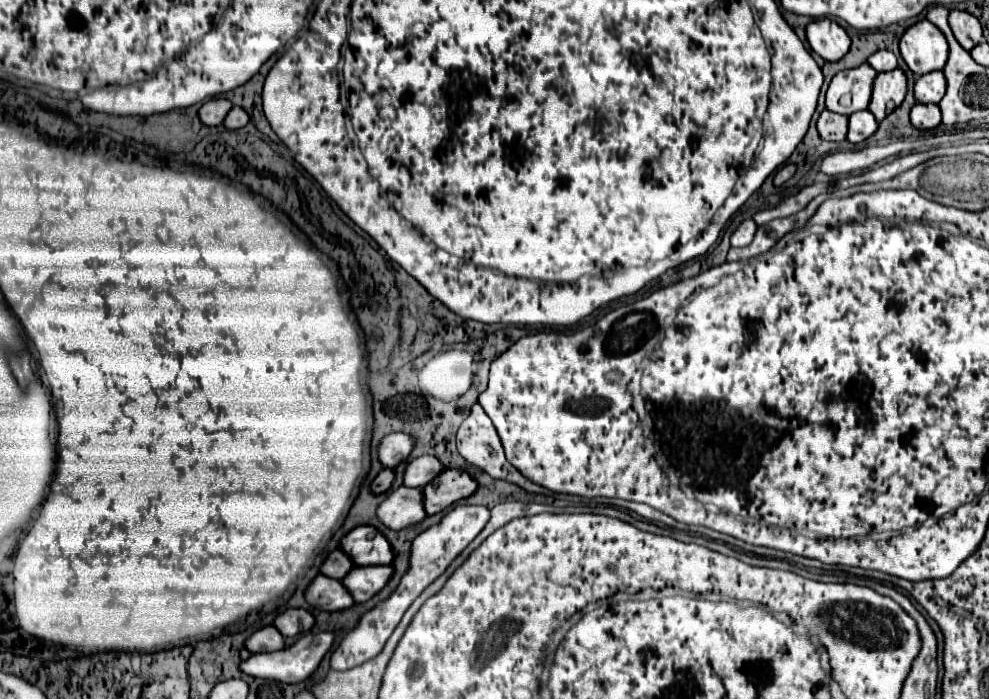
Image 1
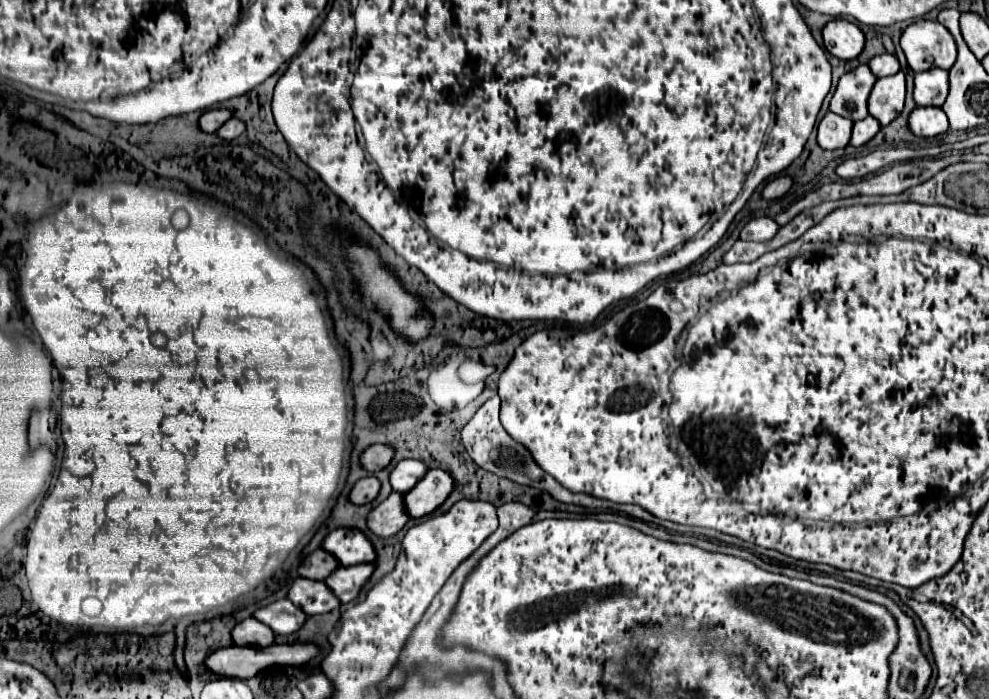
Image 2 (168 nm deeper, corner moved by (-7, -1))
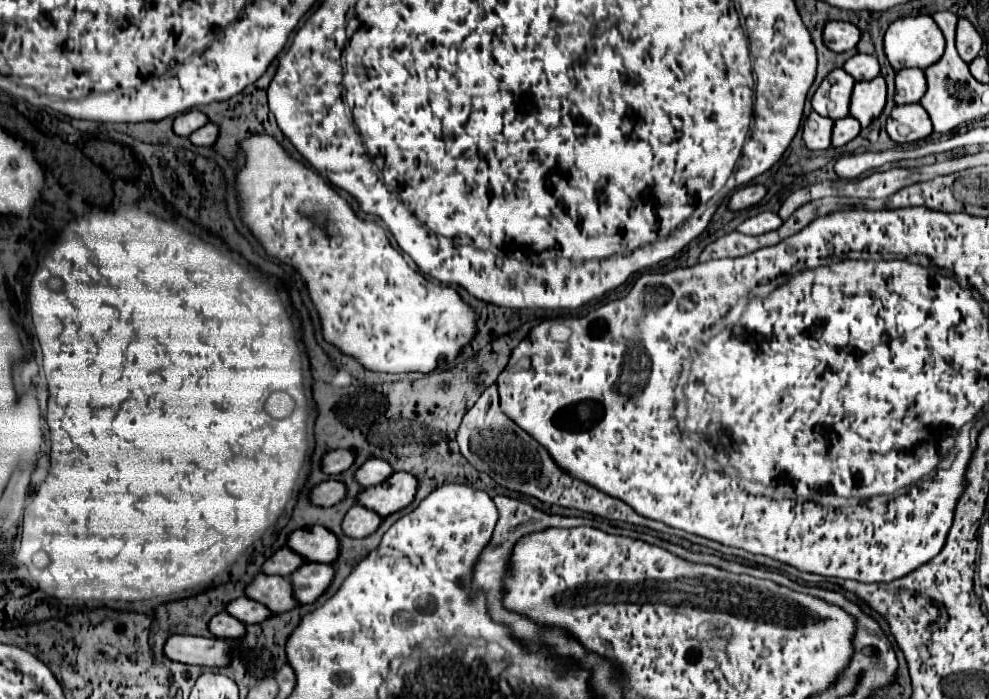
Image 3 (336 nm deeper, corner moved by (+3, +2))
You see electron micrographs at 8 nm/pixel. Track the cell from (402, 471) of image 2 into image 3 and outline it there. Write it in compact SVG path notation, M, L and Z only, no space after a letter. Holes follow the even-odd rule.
M373 458L373 460L367 460L367 462L355 472L355 478L361 482L361 486L369 488L369 486L383 484L393 472L395 472L395 470L393 470L393 466L391 466L387 460Z

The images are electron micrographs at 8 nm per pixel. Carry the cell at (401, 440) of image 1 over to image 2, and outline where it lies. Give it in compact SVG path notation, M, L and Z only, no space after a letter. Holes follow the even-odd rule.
M371 445L371 447L367 447L367 451L361 453L359 463L361 463L361 467L363 467L365 471L377 473L377 471L381 471L383 467L389 465L391 455L393 455L393 451L391 451L389 445Z

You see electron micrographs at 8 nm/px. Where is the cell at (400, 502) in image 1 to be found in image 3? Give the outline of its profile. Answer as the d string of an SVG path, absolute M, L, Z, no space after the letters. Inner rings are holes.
M355 504L343 518L343 532L351 538L365 538L373 534L381 524L381 516L361 504Z

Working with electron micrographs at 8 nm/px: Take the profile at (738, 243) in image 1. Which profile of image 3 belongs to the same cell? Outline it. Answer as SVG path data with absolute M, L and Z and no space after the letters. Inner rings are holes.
M761 212L753 218L747 218L737 226L737 232L747 234L747 236L759 236L765 232L771 232L781 226L781 218L775 212Z

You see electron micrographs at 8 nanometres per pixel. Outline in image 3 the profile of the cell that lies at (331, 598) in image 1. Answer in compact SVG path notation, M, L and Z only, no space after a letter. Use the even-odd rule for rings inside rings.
M259 574L249 586L247 586L247 596L267 604L269 610L273 610L275 614L281 612L289 612L293 608L299 606L295 594L293 594L293 584L289 578L283 576L265 576Z

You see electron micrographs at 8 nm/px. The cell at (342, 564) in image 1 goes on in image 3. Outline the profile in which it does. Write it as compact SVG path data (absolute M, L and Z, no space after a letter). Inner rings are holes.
M281 548L263 564L263 572L265 574L279 574L279 576L289 578L303 564L305 564L305 560L297 552L293 552L291 548Z

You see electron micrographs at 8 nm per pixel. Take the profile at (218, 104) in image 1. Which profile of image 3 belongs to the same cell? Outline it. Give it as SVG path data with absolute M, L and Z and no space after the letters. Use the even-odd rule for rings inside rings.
M191 110L191 112L183 112L183 114L179 114L179 116L175 118L173 130L175 130L175 134L179 134L179 136L189 136L191 132L195 132L195 130L201 128L201 126L205 126L207 122L209 122L209 118L207 118L203 112Z

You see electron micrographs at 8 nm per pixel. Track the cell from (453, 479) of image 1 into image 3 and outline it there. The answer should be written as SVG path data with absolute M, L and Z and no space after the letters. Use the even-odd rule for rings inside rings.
M395 472L385 484L365 488L359 494L359 504L375 510L381 516L391 516L407 508L417 494L419 480L409 472Z

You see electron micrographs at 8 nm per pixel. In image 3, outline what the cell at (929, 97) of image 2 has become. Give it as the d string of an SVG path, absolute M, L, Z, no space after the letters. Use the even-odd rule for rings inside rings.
M919 68L899 70L895 82L897 82L897 92L895 92L895 102L897 104L919 102L923 98L923 94L927 92L925 72L919 70Z

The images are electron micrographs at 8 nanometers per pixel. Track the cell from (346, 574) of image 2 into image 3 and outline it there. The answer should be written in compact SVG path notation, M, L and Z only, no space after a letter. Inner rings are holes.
M307 562L291 576L291 584L301 604L313 604L321 594L325 594L333 578L335 578L335 568L331 564Z

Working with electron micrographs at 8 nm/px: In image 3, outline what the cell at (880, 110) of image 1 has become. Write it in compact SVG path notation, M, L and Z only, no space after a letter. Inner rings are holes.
M877 76L869 82L855 82L851 96L851 116L859 120L863 128L867 128L873 120L877 120L885 108L887 86L885 78Z

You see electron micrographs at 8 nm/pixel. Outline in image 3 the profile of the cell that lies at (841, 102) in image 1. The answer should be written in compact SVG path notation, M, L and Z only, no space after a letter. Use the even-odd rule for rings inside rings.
M835 68L829 72L829 76L823 80L819 90L813 94L813 110L821 116L839 120L849 116L849 102L851 102L851 90L853 90L853 76L847 74L843 68Z

